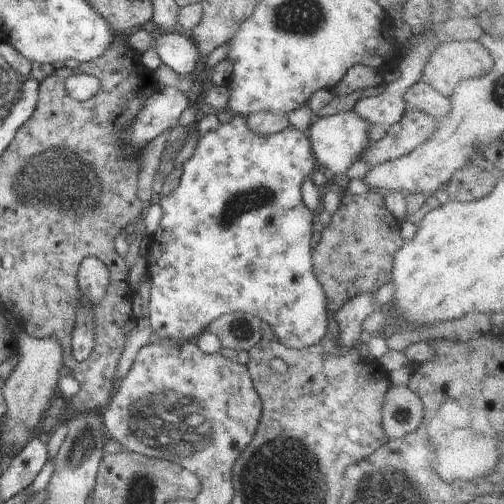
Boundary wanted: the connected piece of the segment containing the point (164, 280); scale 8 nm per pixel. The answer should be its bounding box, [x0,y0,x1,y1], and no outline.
[145,114,329,350]

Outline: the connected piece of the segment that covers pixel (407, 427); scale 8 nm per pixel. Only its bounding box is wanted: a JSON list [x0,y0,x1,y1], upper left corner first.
[381,385,423,439]

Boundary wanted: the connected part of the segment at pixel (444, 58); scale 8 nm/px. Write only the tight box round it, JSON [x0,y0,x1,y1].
[418,40,492,97]

